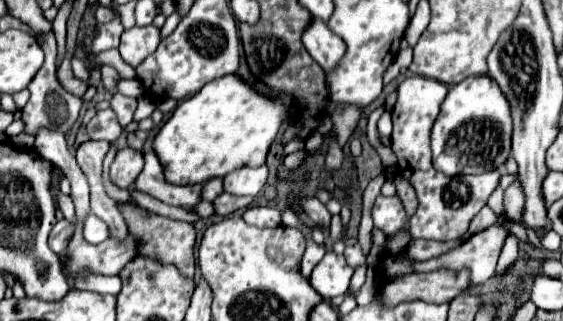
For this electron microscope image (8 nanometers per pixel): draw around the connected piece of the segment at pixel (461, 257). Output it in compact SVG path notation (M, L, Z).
M490 226L482 232L476 232L468 242L464 242L464 246L458 246L436 258L416 262L412 268L414 272L434 272L440 268L446 268L452 272L468 270L470 288L482 286L494 274L496 260L500 256L506 236L508 236L508 230L500 226Z

